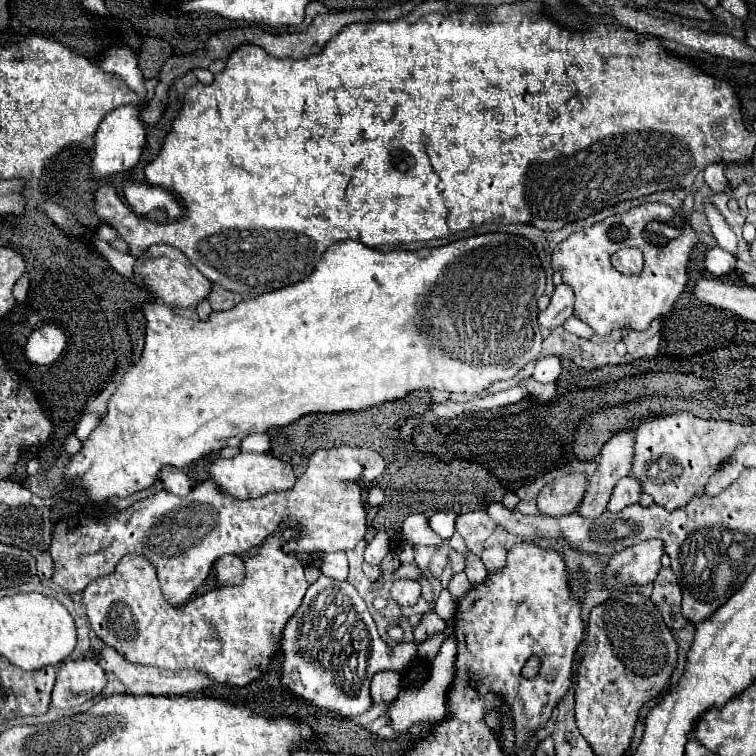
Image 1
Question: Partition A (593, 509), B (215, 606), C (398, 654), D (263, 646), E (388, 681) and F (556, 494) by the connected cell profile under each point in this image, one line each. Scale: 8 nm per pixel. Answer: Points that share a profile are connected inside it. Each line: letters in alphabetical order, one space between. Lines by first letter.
A
B D
C
E
F

